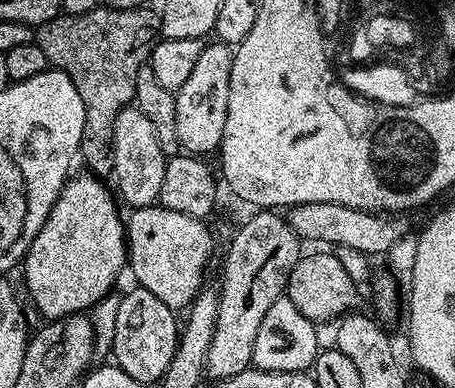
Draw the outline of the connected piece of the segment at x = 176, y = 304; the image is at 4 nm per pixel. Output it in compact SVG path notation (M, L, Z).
M163 205L132 209L126 217L127 268L136 276L135 284L158 295L173 311L187 310L204 281L204 268L212 255L212 233L198 217L170 211Z

